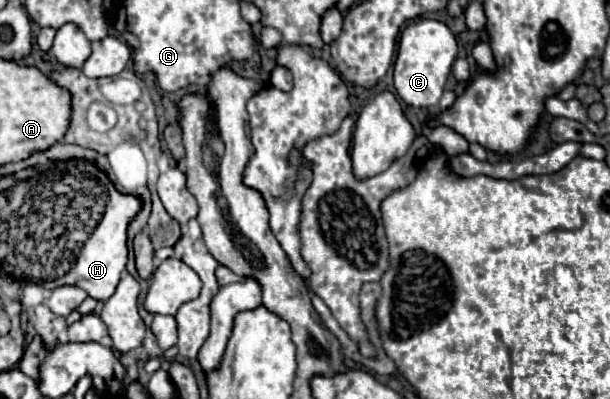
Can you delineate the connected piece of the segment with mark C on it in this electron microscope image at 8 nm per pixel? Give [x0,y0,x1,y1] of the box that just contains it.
[393,19,457,107]

